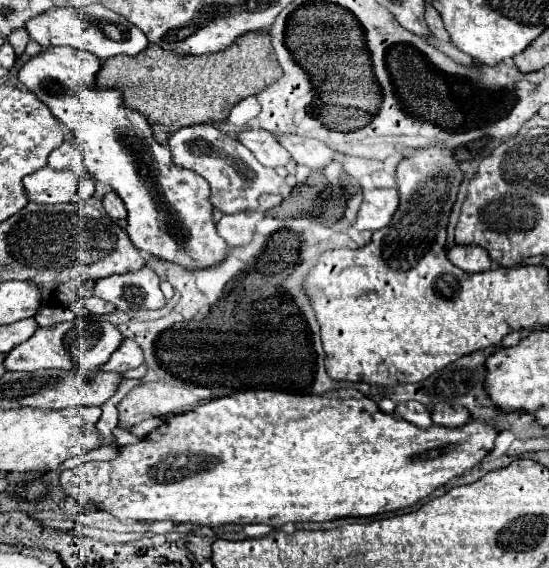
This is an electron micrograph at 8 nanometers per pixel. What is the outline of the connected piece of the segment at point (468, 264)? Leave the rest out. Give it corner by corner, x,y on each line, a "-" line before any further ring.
453,245
447,253
451,263
467,273
479,273
491,269
491,257
479,245

